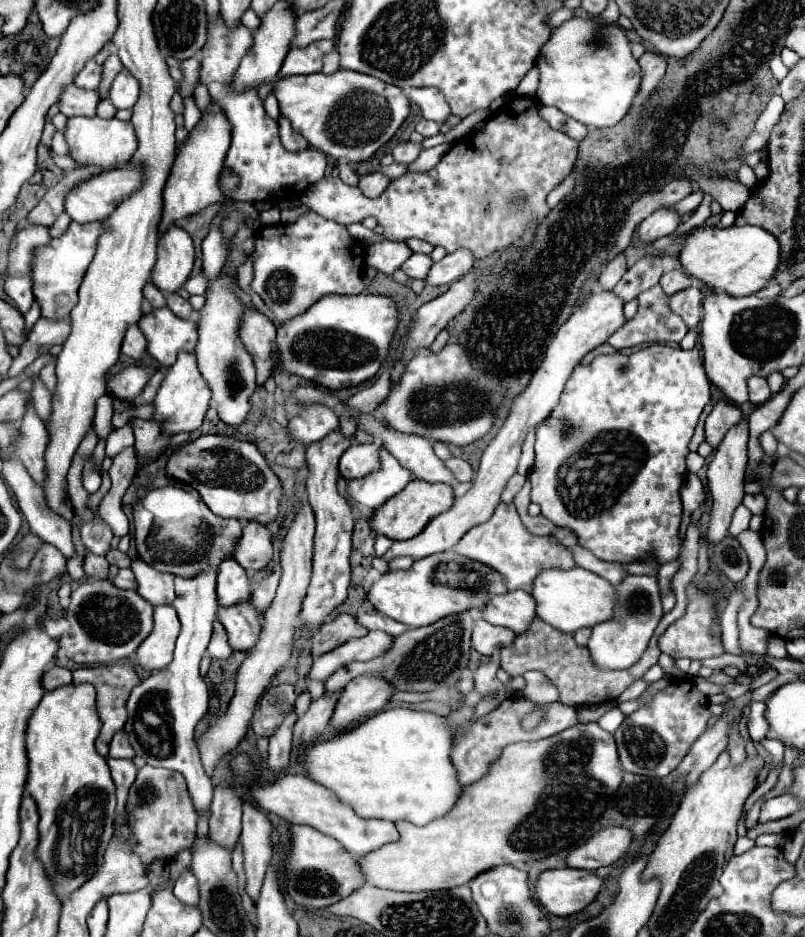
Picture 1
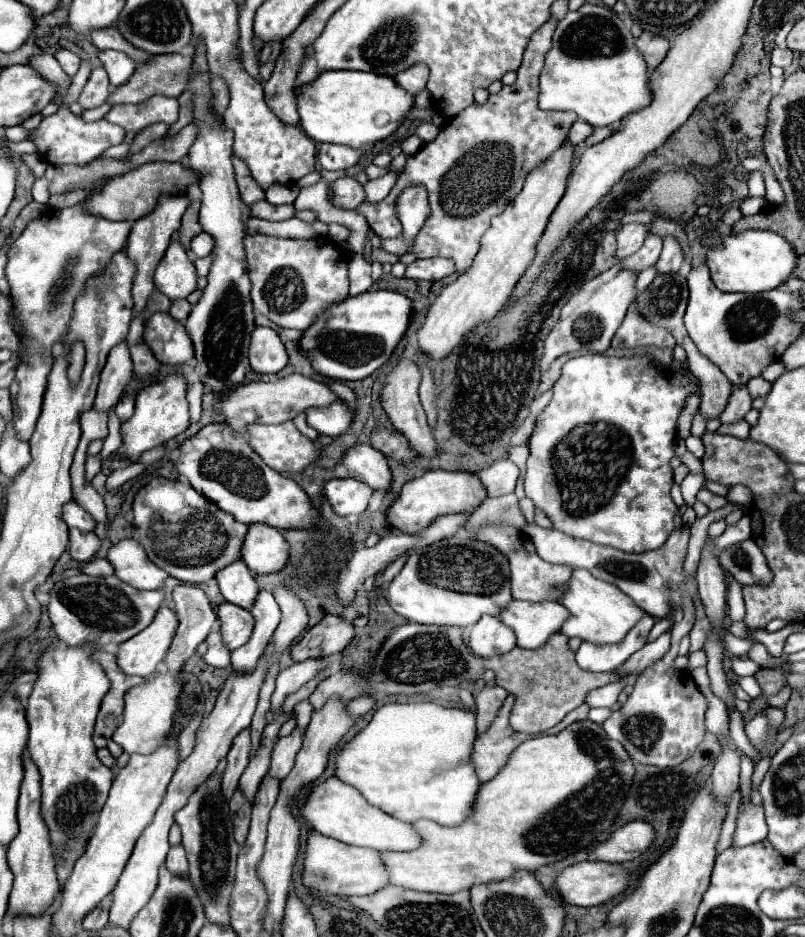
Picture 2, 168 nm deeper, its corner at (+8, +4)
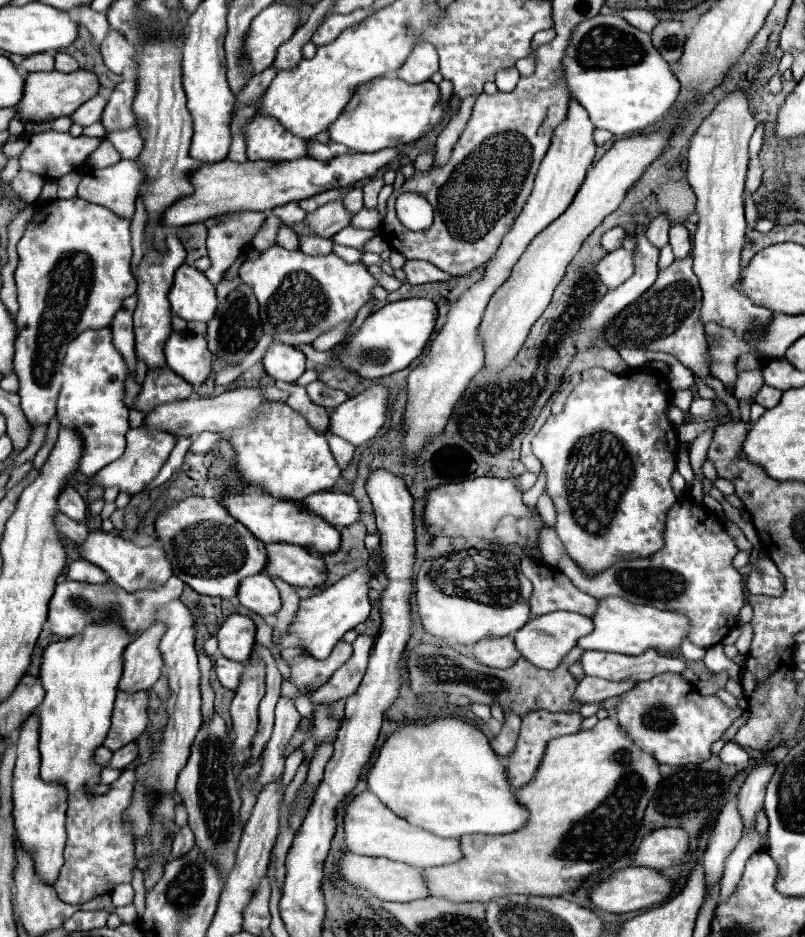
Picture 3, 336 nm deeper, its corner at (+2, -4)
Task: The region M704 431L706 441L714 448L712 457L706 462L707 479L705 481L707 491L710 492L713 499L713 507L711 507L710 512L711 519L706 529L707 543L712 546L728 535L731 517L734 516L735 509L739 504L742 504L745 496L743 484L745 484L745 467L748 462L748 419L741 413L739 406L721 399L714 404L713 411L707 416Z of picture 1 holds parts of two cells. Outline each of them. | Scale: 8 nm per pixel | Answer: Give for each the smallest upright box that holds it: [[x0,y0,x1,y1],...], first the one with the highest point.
[[705,399,745,449],[705,418,749,546]]

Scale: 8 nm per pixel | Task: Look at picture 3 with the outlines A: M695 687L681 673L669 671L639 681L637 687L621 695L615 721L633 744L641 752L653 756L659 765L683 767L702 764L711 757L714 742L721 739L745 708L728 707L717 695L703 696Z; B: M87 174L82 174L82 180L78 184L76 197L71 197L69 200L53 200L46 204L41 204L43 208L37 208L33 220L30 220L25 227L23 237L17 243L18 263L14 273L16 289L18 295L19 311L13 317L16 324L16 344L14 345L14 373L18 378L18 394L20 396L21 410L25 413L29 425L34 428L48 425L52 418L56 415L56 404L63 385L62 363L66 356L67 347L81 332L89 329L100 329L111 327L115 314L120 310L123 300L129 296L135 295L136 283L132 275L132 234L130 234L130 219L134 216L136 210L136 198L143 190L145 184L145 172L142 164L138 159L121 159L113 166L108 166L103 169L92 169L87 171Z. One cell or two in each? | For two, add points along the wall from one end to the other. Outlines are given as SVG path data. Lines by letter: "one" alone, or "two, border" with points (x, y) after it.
A: one
B: two, border (76, 197), (78, 196), (92, 203), (108, 207), (117, 215), (129, 219)

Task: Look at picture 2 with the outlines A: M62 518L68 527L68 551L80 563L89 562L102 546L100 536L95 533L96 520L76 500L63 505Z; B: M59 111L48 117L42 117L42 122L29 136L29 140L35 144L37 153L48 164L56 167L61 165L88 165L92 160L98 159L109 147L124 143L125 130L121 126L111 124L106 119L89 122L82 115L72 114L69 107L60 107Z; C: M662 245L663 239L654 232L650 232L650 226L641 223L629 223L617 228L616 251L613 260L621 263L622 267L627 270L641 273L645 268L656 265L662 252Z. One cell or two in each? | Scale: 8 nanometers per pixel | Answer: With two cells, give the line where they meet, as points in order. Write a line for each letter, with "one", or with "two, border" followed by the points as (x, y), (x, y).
A: two, border (68, 527), (74, 526), (83, 531), (94, 531)
B: one
C: two, border (649, 232), (646, 234), (640, 248), (619, 262)

